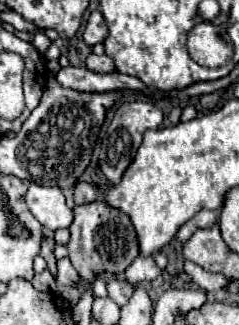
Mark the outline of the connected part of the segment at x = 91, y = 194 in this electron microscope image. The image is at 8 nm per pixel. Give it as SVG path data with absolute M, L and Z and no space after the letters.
M77 183L75 185L75 203L83 205L83 203L93 203L97 201L99 191L93 183Z

